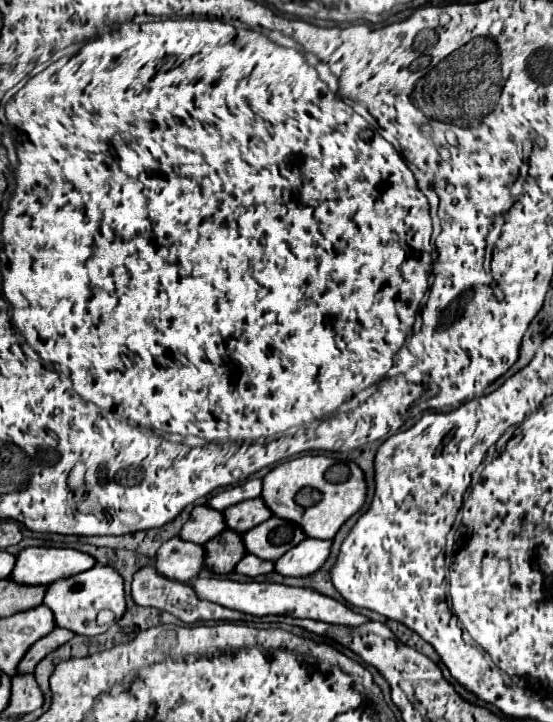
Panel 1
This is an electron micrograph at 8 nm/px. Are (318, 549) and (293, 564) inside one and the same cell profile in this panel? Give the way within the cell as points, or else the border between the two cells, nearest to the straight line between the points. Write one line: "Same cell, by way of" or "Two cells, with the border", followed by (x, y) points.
Same cell, by way of (306, 560)

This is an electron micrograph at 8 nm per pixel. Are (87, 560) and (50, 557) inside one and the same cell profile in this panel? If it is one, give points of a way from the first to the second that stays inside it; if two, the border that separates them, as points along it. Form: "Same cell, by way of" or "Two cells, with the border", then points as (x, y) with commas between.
Same cell, by way of (69, 560)

